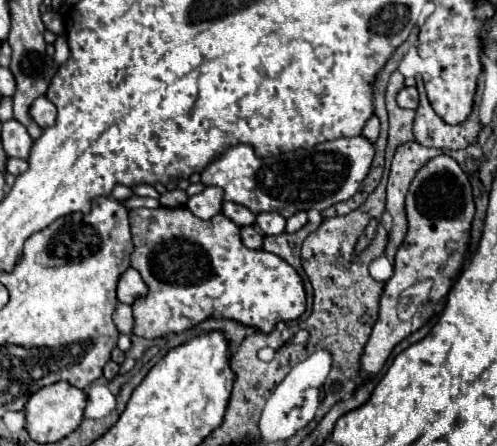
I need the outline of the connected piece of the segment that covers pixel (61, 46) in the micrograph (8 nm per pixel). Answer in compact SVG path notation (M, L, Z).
M60 35L60 37L56 39L54 49L56 49L56 53L54 53L54 65L58 67L62 61L68 59L68 43L64 41L64 35Z

